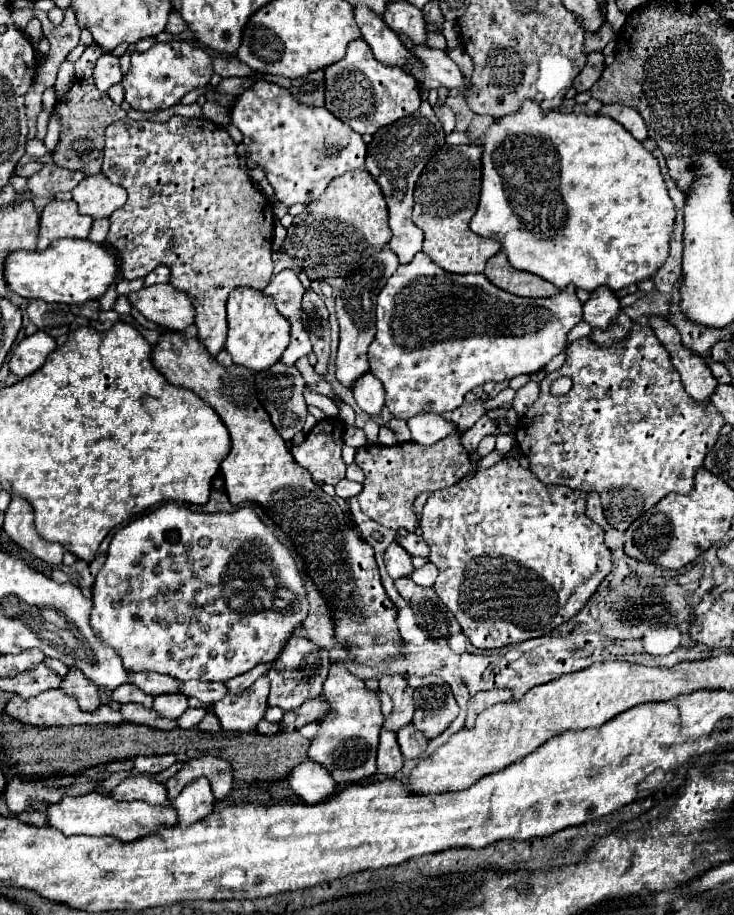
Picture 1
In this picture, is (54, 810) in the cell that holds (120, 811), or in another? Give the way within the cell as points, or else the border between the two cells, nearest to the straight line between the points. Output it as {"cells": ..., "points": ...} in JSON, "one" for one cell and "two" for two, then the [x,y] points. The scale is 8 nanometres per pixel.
{"cells":"one","points":[[105,817],[67,823]]}

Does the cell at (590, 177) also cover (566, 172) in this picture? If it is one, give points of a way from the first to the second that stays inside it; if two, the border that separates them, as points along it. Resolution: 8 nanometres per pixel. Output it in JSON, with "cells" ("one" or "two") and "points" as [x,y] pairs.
{"cells":"one","points":[[578,172]]}

